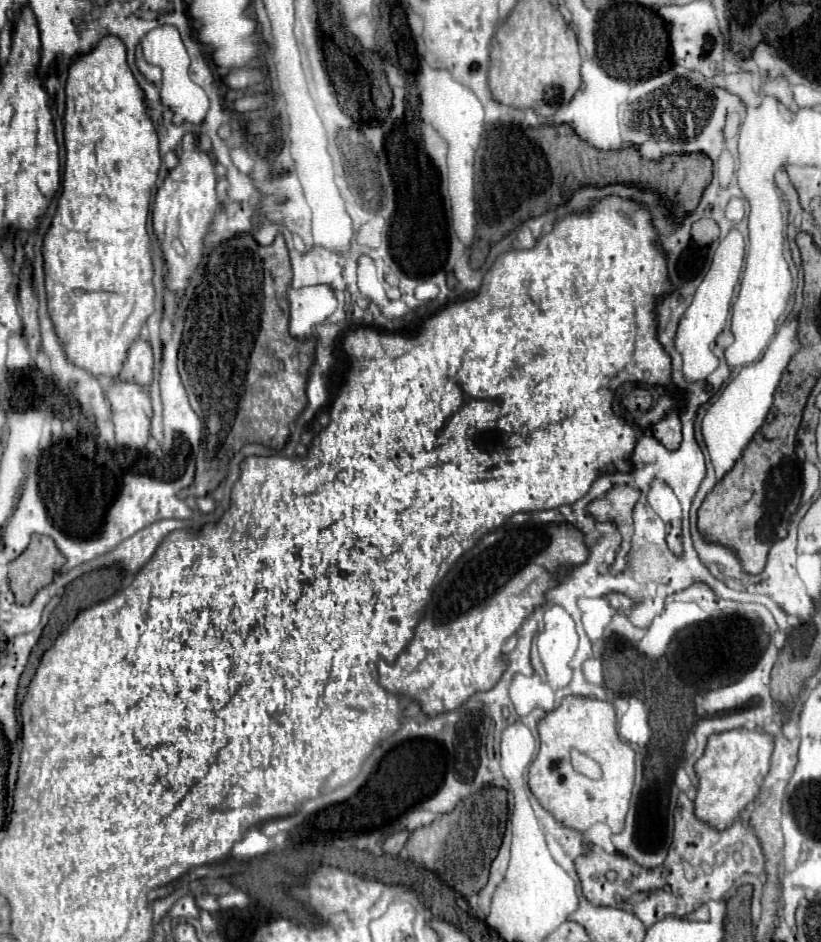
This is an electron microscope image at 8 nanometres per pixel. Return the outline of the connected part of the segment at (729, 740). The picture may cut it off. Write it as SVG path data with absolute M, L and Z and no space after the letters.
M730 729L714 733L704 749L704 755L696 761L698 773L698 793L694 799L694 813L698 819L714 825L716 829L726 829L734 823L740 811L746 809L750 801L760 791L764 777L770 771L770 757L774 751L774 737L758 729Z

